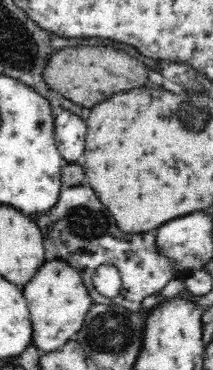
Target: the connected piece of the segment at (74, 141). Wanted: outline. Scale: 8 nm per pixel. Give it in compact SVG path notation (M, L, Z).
M62 112L55 118L55 143L67 163L76 163L84 154L84 132L86 124L70 112Z

